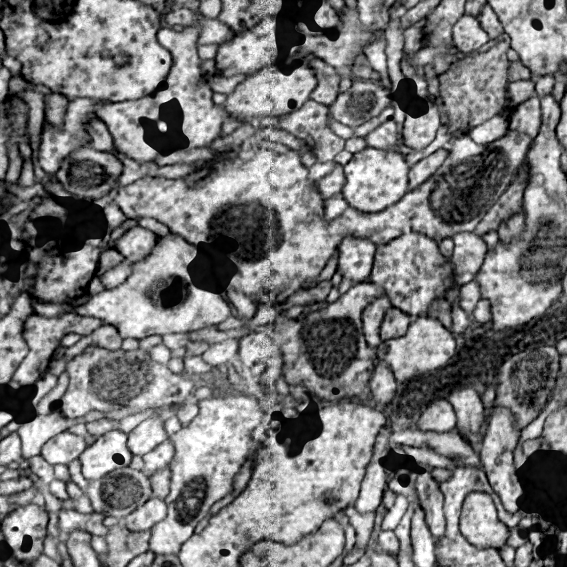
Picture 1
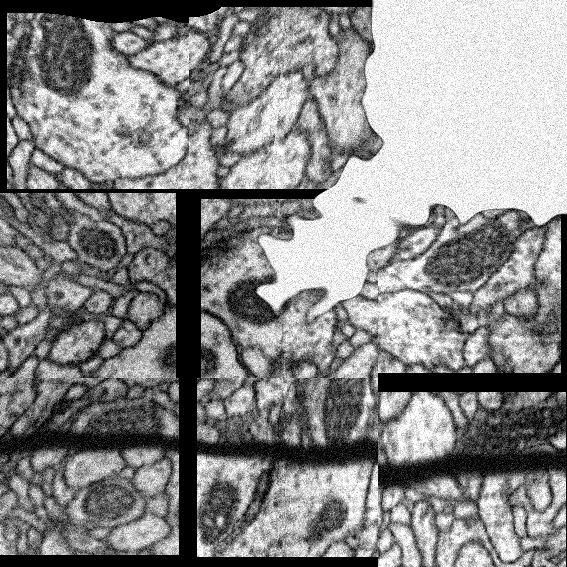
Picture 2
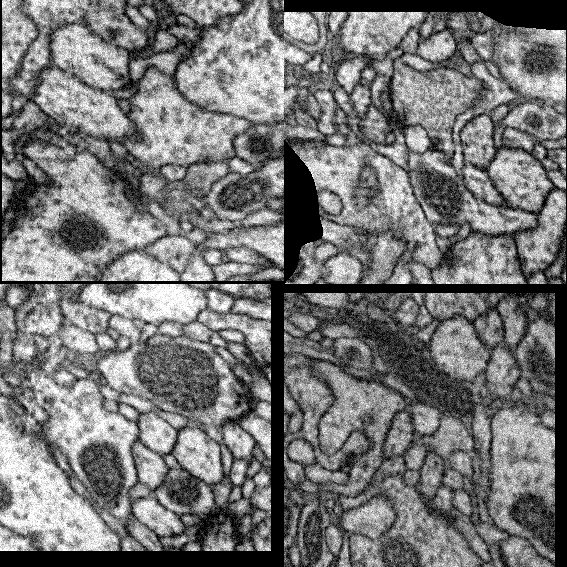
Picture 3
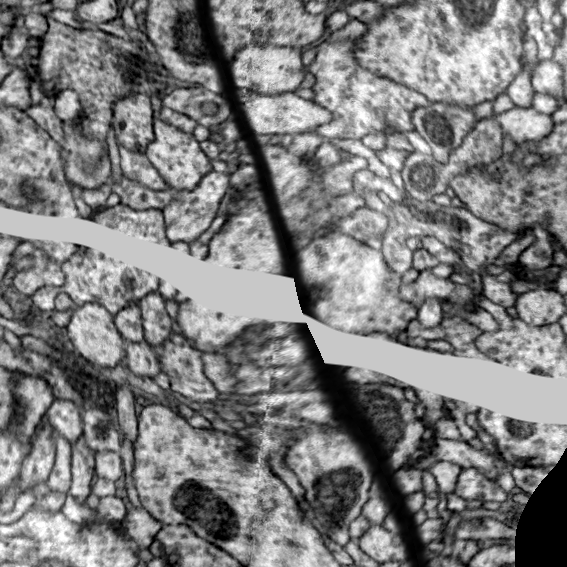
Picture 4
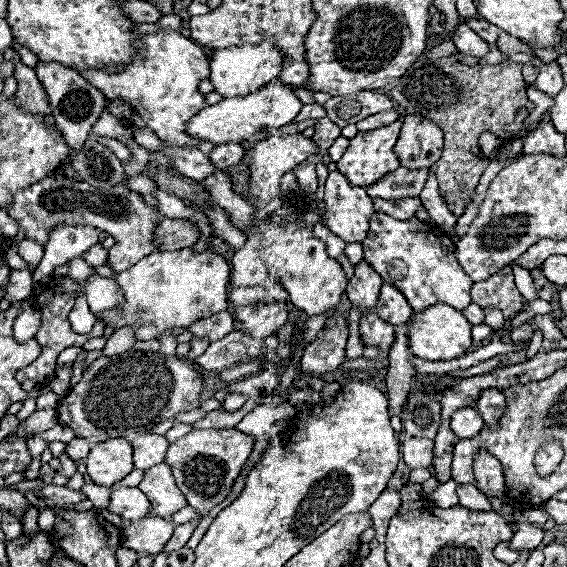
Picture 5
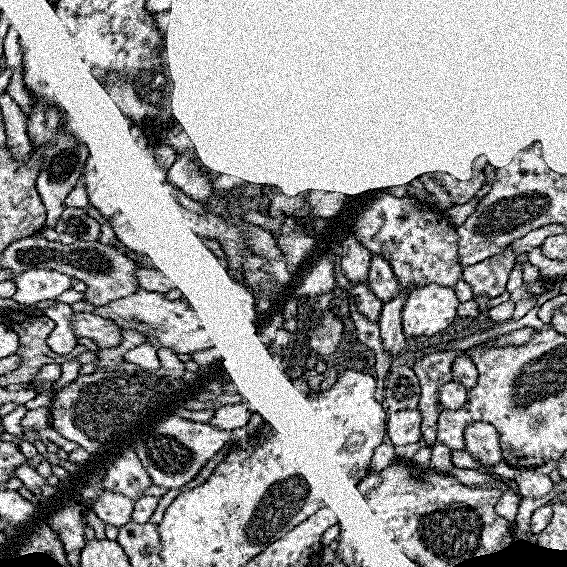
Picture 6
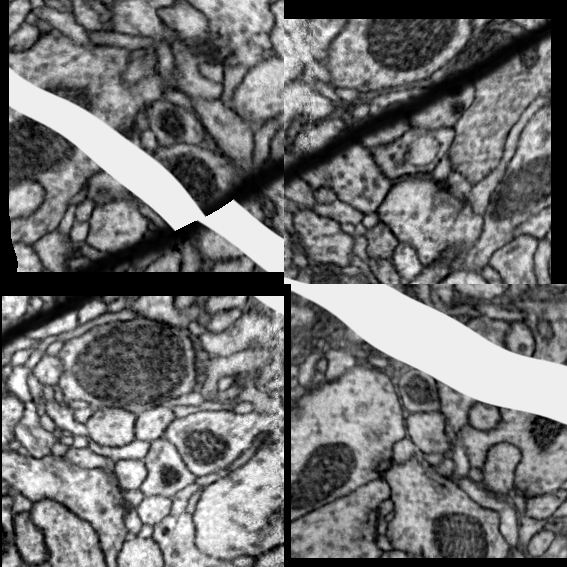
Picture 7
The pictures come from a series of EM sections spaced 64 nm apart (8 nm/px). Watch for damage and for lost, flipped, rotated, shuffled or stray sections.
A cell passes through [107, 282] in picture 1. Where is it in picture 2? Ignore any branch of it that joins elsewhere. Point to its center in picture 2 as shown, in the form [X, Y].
[128, 334]

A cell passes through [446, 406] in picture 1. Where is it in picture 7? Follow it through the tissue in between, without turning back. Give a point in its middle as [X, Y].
[483, 417]

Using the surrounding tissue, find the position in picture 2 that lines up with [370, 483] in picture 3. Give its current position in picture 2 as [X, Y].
[489, 543]

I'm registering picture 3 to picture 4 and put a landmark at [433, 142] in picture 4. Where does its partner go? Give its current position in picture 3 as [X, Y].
[250, 160]

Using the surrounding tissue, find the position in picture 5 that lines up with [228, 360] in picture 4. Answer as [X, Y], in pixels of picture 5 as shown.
[294, 324]

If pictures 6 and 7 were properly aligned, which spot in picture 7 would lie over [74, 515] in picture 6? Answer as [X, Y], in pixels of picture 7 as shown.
[115, 519]

